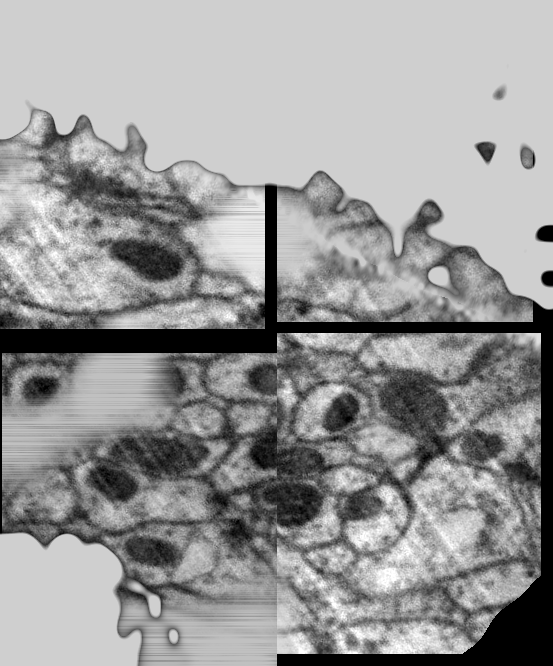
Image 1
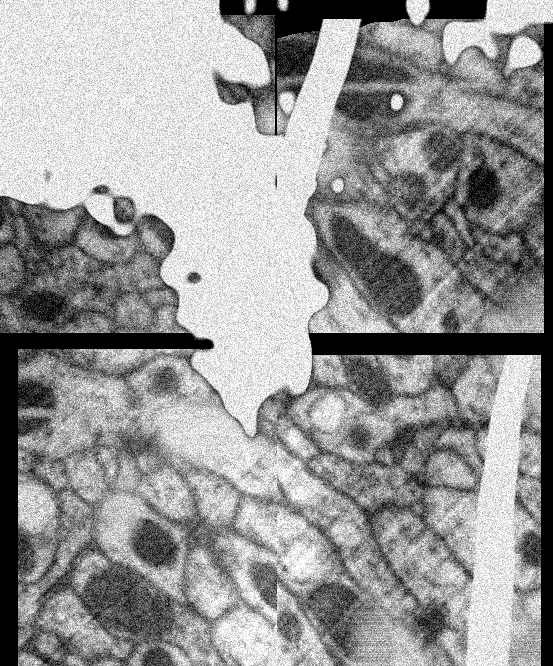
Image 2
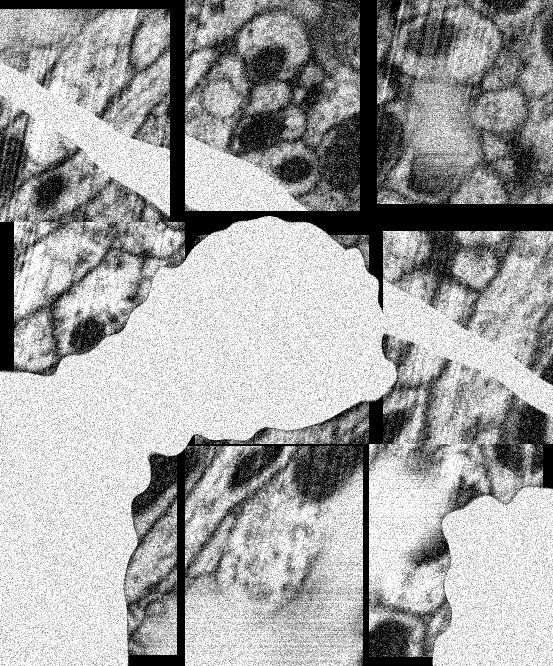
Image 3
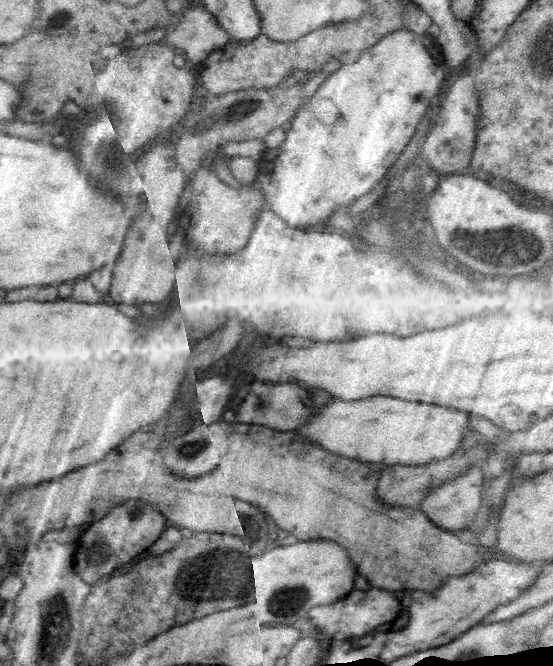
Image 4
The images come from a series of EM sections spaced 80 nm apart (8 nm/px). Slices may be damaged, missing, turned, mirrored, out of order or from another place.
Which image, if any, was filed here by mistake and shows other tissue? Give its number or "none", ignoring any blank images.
4

